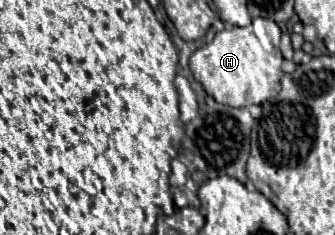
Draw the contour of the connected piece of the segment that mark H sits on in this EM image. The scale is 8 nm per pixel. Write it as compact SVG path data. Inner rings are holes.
M268 21L268 25L266 25L268 49L262 49L262 45L260 45L262 41L258 41L258 37L254 35L252 23L246 25L246 27L231 26L230 29L224 29L224 31L216 33L214 39L208 45L204 45L204 47L200 47L200 49L196 49L192 53L192 57L190 57L190 71L192 71L194 79L198 83L202 83L204 91L210 97L214 97L218 103L222 103L222 105L248 107L252 103L262 103L262 101L266 101L268 97L274 97L280 91L280 79L284 75L281 69L284 58L279 48L282 35L281 29L278 29L279 26L276 24L276 31L274 31L272 29L272 21Z

